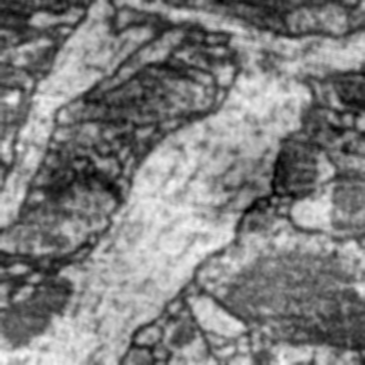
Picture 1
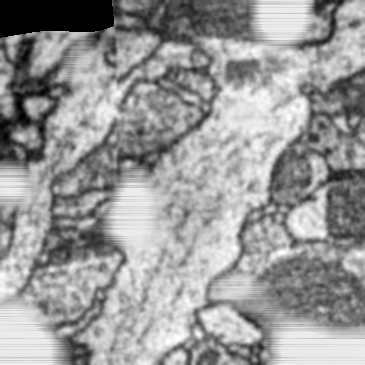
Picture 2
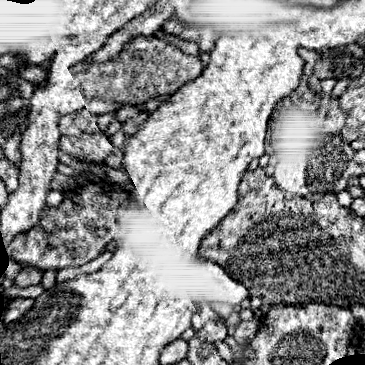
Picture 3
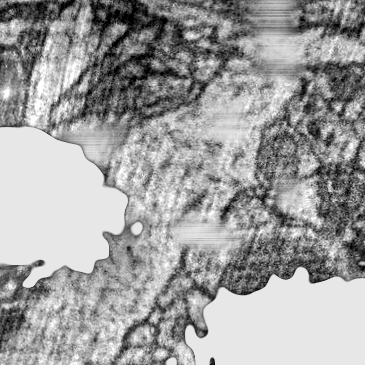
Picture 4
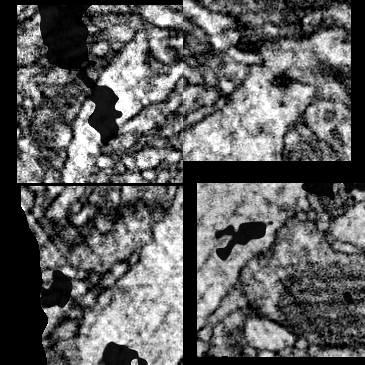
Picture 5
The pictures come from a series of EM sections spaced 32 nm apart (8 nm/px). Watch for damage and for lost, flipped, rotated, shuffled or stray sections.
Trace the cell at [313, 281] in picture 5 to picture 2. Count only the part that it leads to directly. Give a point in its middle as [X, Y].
[297, 292]

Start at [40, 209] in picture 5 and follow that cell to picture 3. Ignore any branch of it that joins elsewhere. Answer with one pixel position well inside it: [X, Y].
[7, 172]

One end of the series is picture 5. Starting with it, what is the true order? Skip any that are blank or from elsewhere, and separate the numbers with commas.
5, 4, 1, 3, 2

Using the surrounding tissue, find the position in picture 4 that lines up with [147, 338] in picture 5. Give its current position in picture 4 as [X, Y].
[90, 307]

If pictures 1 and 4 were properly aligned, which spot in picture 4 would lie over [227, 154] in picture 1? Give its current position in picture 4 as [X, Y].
[204, 144]

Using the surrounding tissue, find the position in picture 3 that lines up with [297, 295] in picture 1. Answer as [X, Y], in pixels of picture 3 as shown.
[287, 253]

